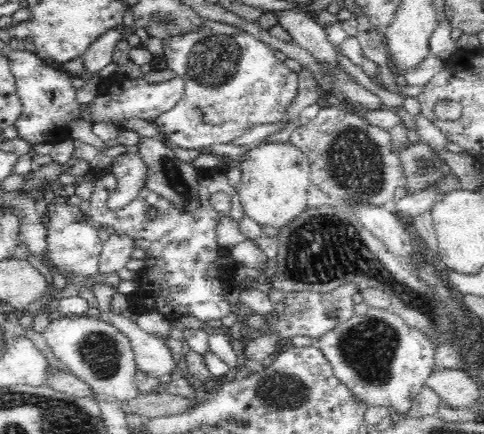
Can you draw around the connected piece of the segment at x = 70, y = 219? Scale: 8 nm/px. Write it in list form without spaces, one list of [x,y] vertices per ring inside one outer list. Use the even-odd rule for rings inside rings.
[[[56,203],[48,207],[46,227],[47,247],[54,266],[68,272],[78,272],[94,277],[107,234],[96,224],[76,220],[81,215],[80,206]]]

